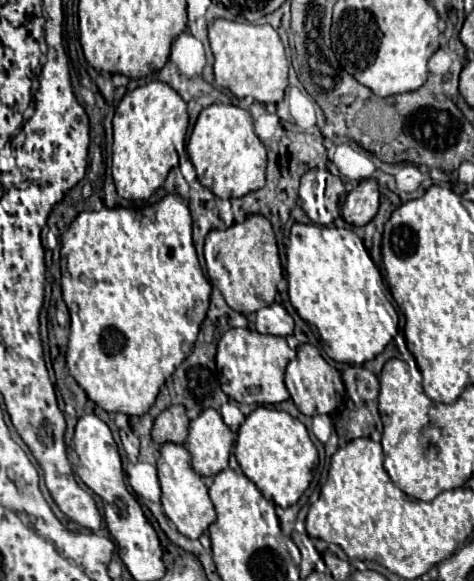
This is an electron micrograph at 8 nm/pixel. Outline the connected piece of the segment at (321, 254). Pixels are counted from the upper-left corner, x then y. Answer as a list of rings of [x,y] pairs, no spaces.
[[[294,223],[290,229],[290,245],[286,249],[286,279],[292,307],[312,327],[320,339],[320,347],[334,361],[364,365],[384,351],[384,347],[398,333],[398,327],[400,330],[405,327],[404,315],[399,312],[398,320],[397,310],[393,306],[395,302],[388,290],[386,293],[378,267],[366,251],[362,239],[352,229]]]

